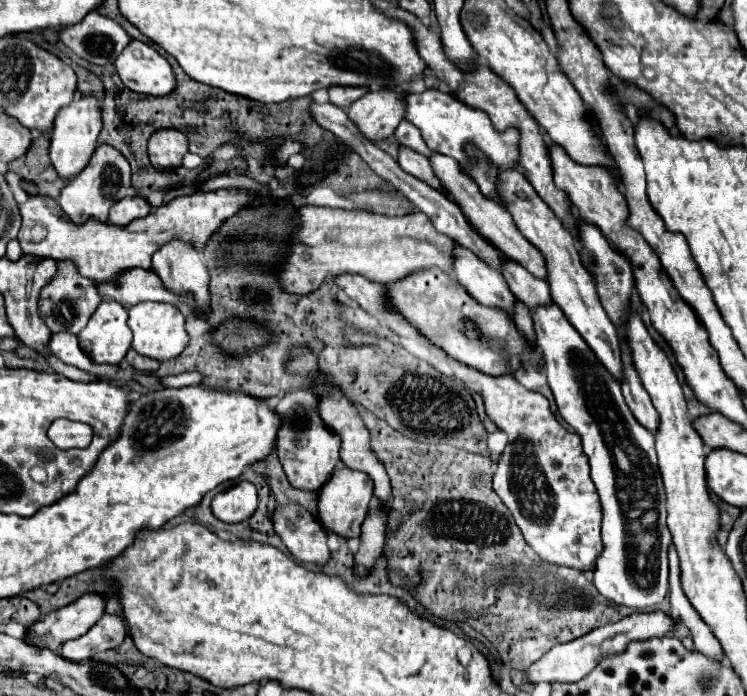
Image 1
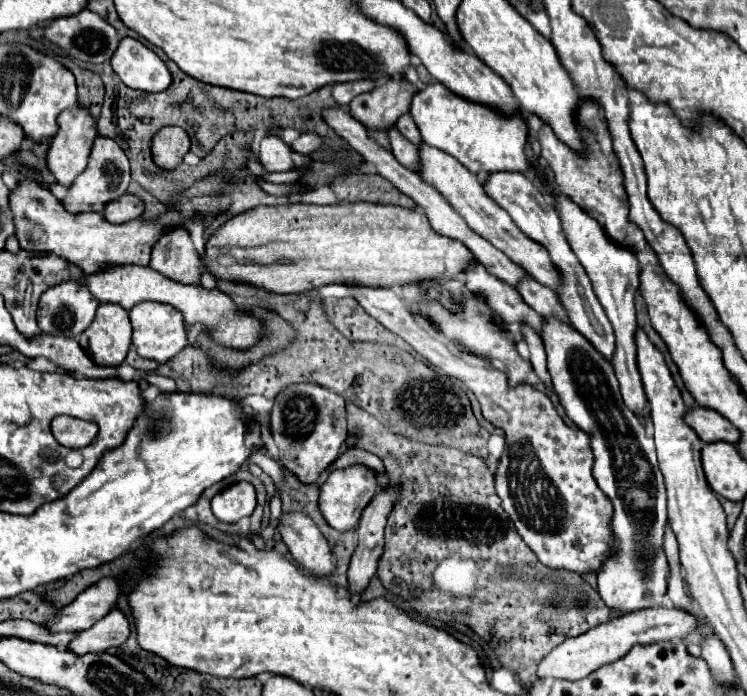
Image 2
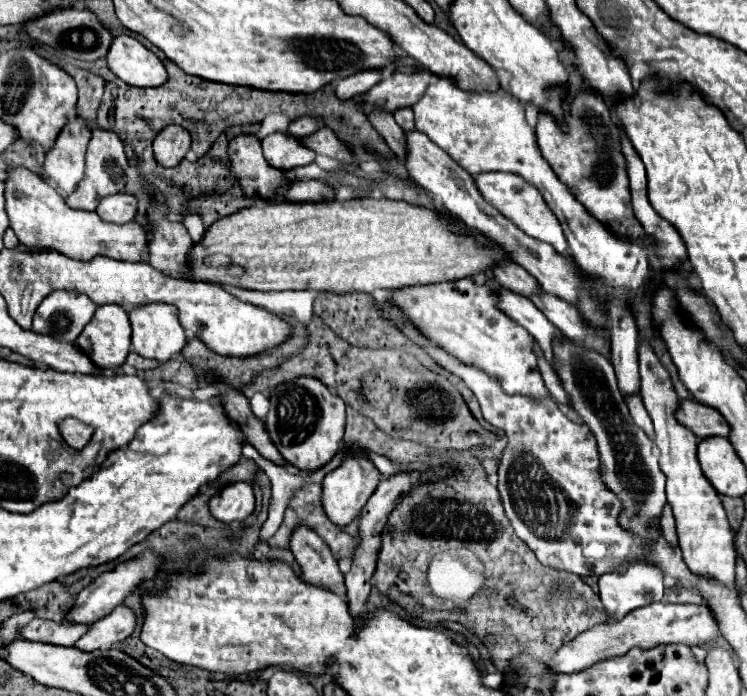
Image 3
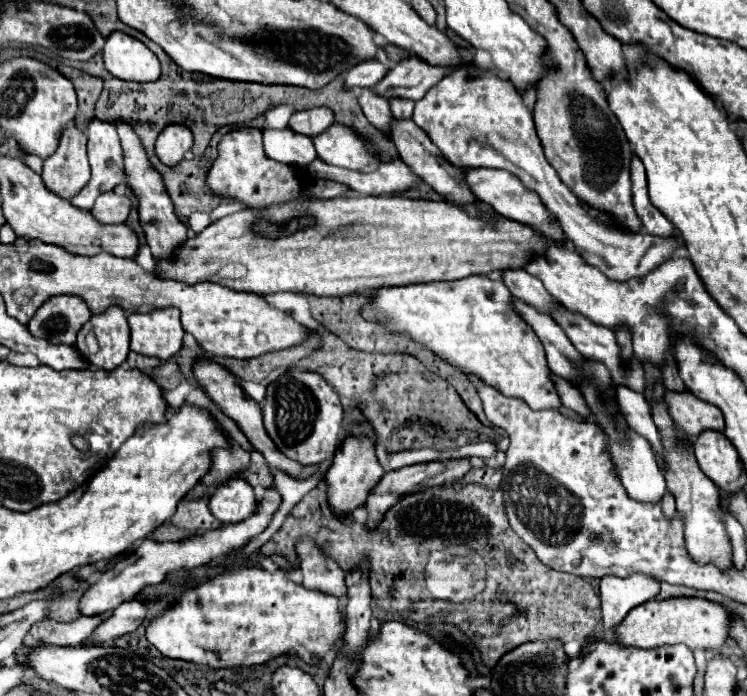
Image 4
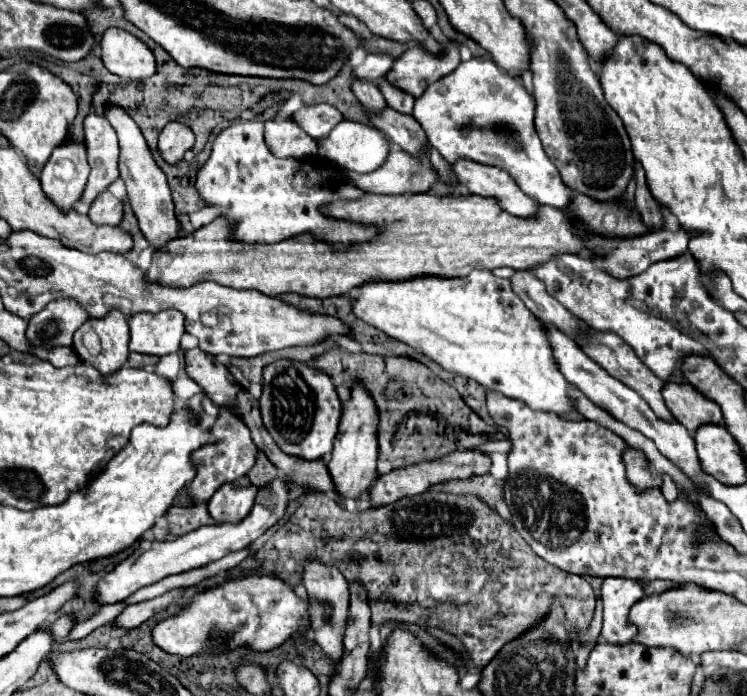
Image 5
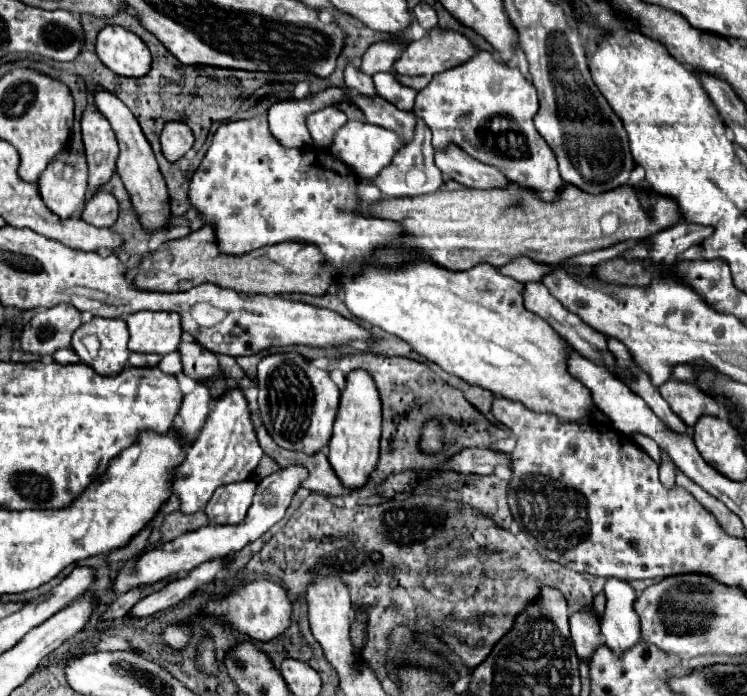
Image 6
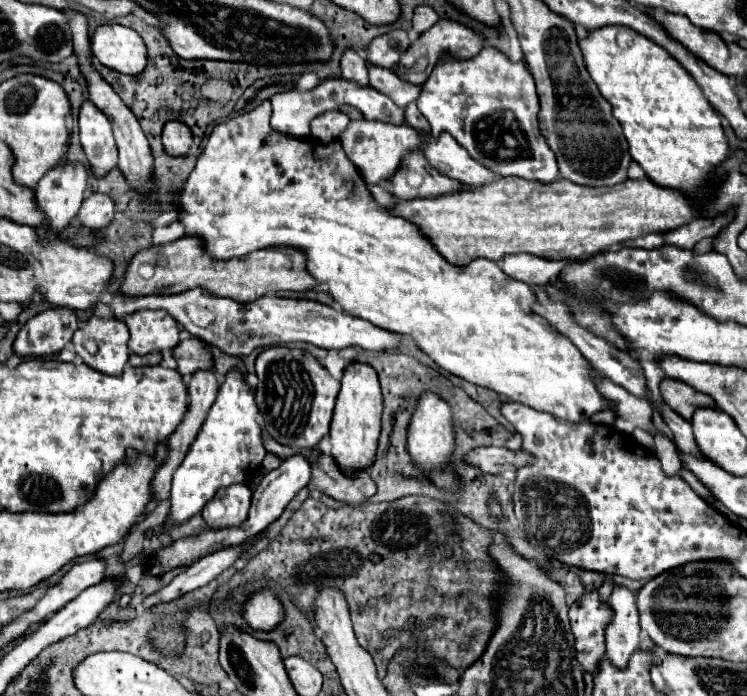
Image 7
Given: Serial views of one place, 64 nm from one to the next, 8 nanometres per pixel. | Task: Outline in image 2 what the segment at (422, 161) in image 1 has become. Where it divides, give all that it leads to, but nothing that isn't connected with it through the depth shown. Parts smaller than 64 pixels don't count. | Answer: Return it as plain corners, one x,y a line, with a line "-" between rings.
390,126
386,132
388,132
392,154
396,156
396,160
402,166
406,166
406,168
416,170
418,168
418,152
416,152
416,146
410,140
404,140
404,136
400,136
400,130
396,126

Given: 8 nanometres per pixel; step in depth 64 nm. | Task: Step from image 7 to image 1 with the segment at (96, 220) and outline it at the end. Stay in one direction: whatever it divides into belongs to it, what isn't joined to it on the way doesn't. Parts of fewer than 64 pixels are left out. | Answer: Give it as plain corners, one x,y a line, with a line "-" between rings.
126,196
112,206
108,222
124,226
124,224
128,224
136,218
144,218
148,214
150,214
150,204
142,196

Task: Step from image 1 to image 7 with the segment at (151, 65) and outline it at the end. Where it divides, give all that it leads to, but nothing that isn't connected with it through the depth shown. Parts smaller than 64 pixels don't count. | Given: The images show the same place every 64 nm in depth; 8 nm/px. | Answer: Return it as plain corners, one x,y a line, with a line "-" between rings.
102,24
94,30
92,54
120,74
140,74
146,66
144,40
120,24

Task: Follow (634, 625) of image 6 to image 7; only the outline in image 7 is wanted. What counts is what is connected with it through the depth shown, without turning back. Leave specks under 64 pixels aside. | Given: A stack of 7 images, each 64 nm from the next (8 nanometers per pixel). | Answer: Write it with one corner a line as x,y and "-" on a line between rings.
614,586
608,604
614,610
614,618
606,626
606,656
616,668
626,668
628,660
640,650
640,624
636,598
630,590

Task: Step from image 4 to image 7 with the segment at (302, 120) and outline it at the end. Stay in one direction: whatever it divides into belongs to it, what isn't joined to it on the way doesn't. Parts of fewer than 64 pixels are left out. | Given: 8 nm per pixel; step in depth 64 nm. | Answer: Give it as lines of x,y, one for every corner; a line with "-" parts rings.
340,110
324,112
324,114
316,116
316,120
312,120
312,138
320,140
320,142
336,140
340,136
340,132
344,132
348,122
350,122
348,114
344,114

